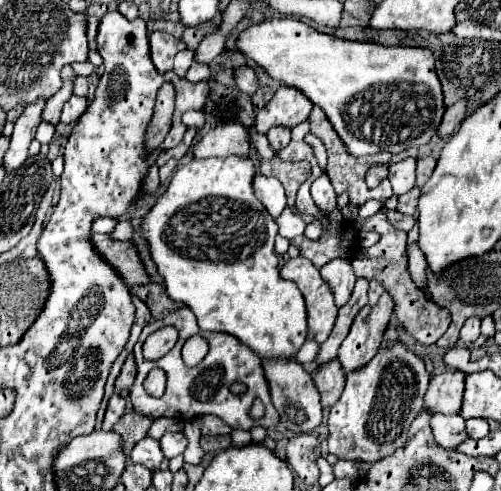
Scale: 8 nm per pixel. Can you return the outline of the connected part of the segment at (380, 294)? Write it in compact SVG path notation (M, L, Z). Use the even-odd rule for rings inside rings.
M374 279L370 281L368 299L368 305L360 309L358 317L354 317L350 333L338 349L338 361L342 363L344 371L358 369L368 363L370 357L374 357L390 321L394 303L384 287Z

